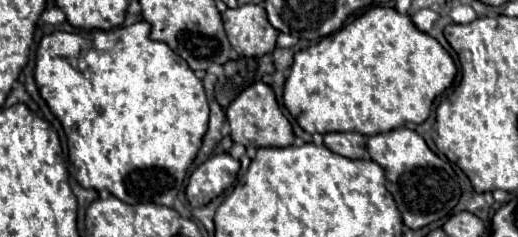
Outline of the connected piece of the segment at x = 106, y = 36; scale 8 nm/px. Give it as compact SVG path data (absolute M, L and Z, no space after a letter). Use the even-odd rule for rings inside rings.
M137 22L113 30L47 34L37 48L35 84L65 130L69 160L83 188L105 188L125 204L153 202L171 208L207 130L209 106L203 84L187 62L167 44L151 40L149 30L147 22Z

